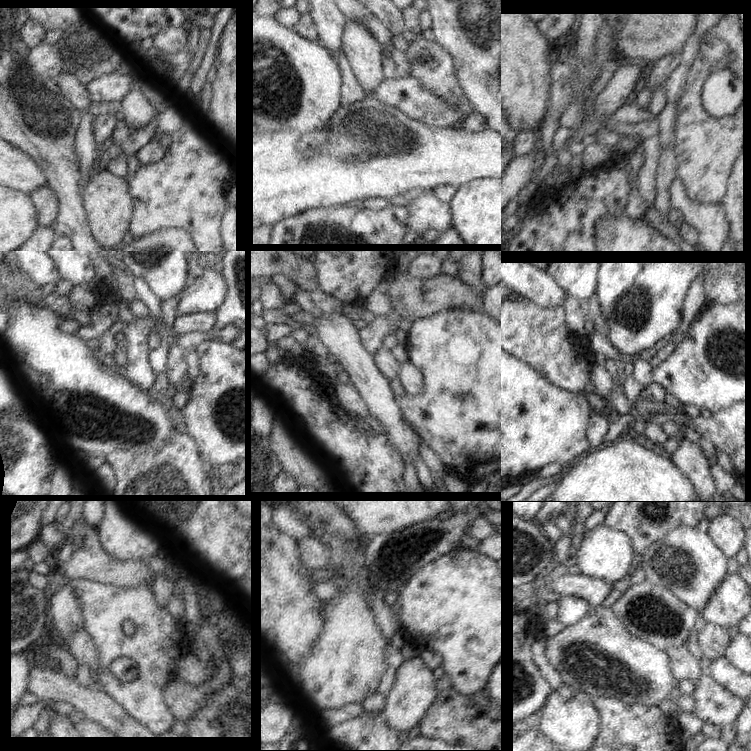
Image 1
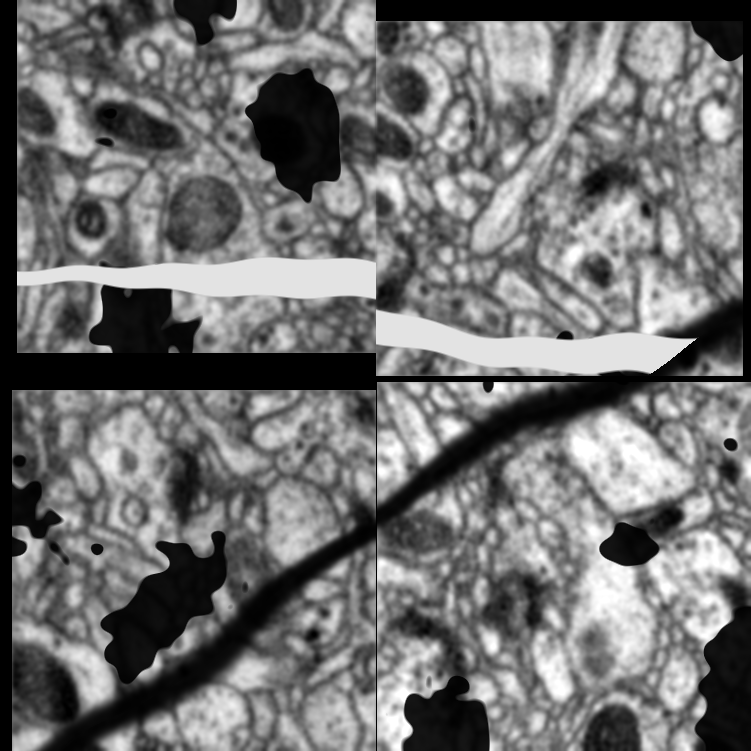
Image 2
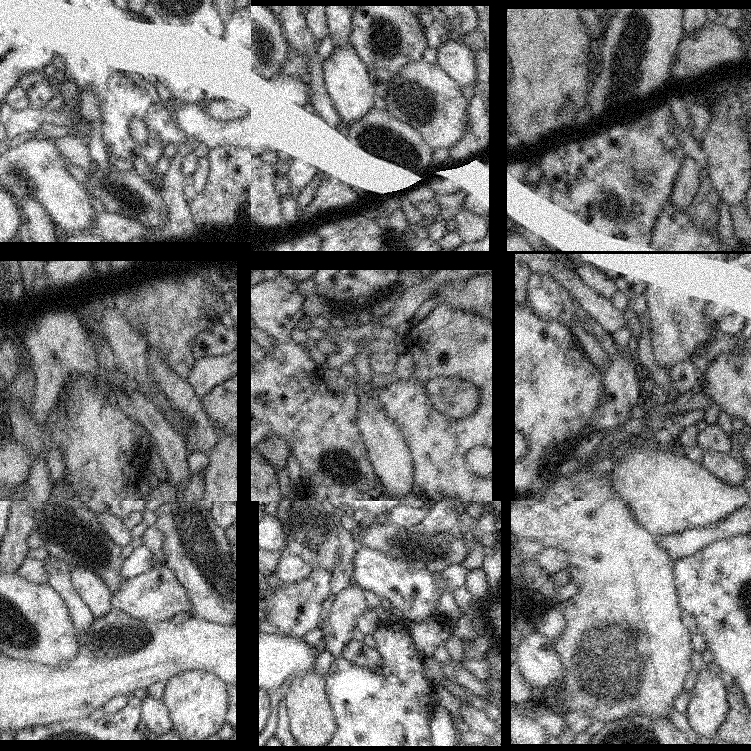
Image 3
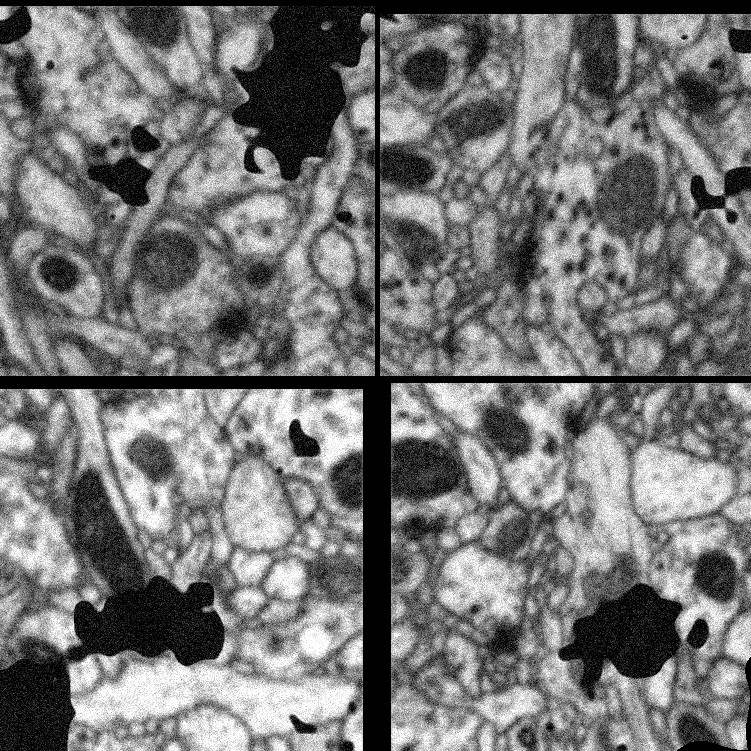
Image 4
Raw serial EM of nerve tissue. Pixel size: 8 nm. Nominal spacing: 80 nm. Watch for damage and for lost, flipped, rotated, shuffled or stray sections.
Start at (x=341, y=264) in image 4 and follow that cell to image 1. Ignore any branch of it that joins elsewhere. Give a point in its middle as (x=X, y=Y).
(x=567, y=718)

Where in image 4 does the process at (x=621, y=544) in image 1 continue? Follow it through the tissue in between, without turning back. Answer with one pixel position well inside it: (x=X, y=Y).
(x=388, y=122)

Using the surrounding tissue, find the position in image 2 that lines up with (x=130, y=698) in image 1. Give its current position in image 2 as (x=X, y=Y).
(x=143, y=544)

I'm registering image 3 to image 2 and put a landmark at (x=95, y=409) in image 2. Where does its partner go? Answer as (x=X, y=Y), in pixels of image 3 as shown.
(x=44, y=380)

